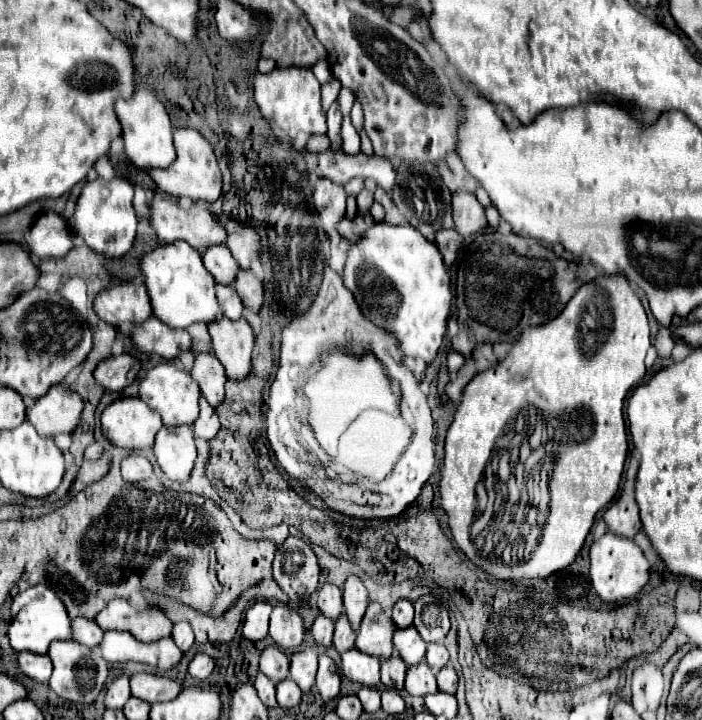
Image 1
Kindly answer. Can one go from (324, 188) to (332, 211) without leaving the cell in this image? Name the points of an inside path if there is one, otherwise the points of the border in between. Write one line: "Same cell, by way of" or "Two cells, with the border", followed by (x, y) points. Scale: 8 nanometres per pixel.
Same cell, by way of (335, 198)

